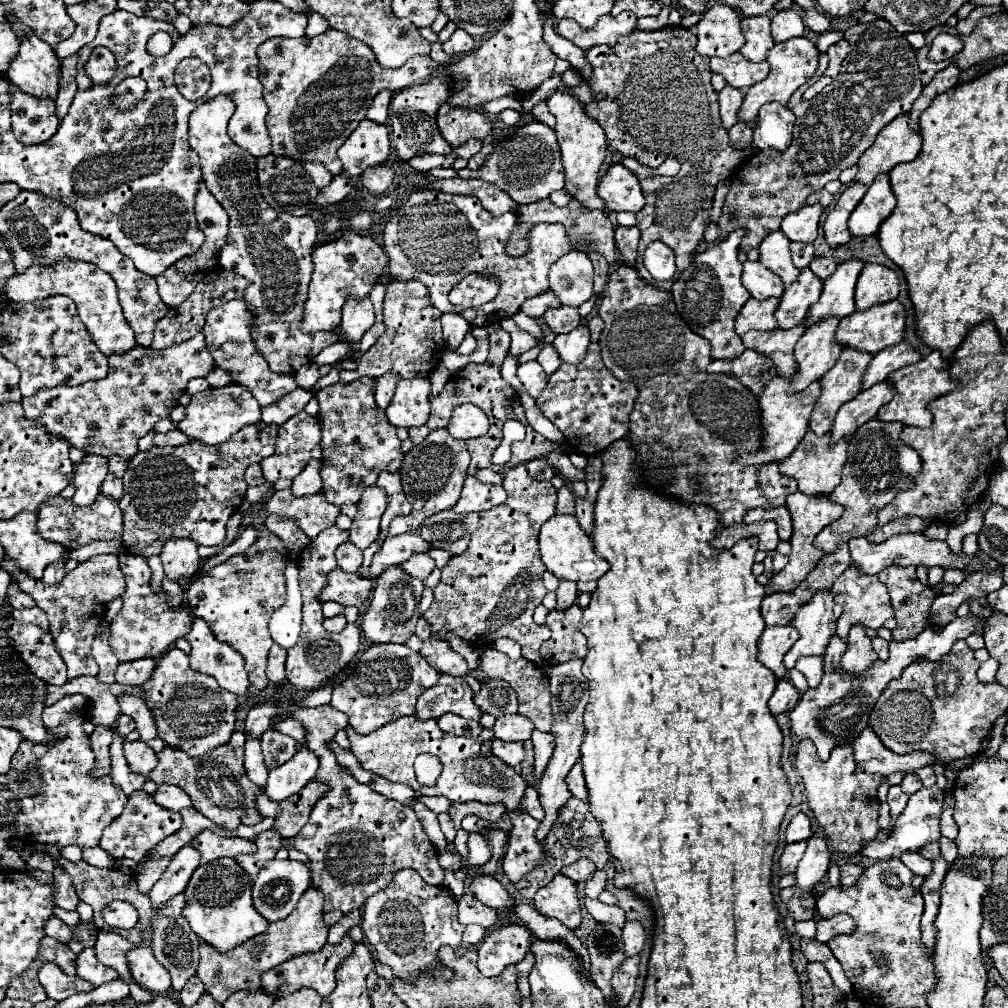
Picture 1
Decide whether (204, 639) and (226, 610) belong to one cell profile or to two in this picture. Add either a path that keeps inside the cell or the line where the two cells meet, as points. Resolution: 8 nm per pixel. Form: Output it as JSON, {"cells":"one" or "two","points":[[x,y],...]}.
{"cells":"two","points":[[197,617],[208,623],[212,634],[219,641],[229,644],[244,657],[245,669],[250,681],[246,699]]}

